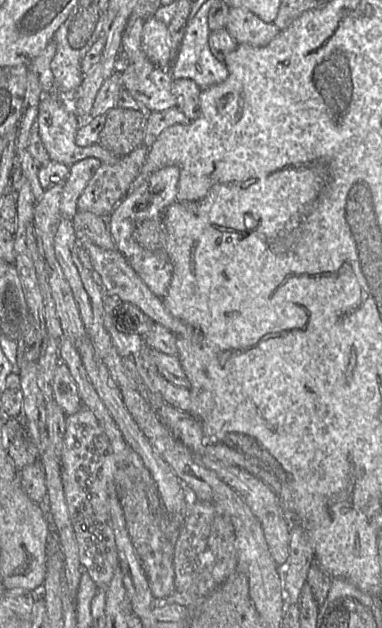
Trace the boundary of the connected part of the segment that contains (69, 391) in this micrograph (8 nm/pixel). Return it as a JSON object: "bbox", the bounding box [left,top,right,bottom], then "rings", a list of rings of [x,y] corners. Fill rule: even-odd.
{"bbox":[52,361,82,416],"rings":[[[59,361],[54,373],[52,396],[66,416],[77,413],[82,407],[77,385],[62,361]]]}

